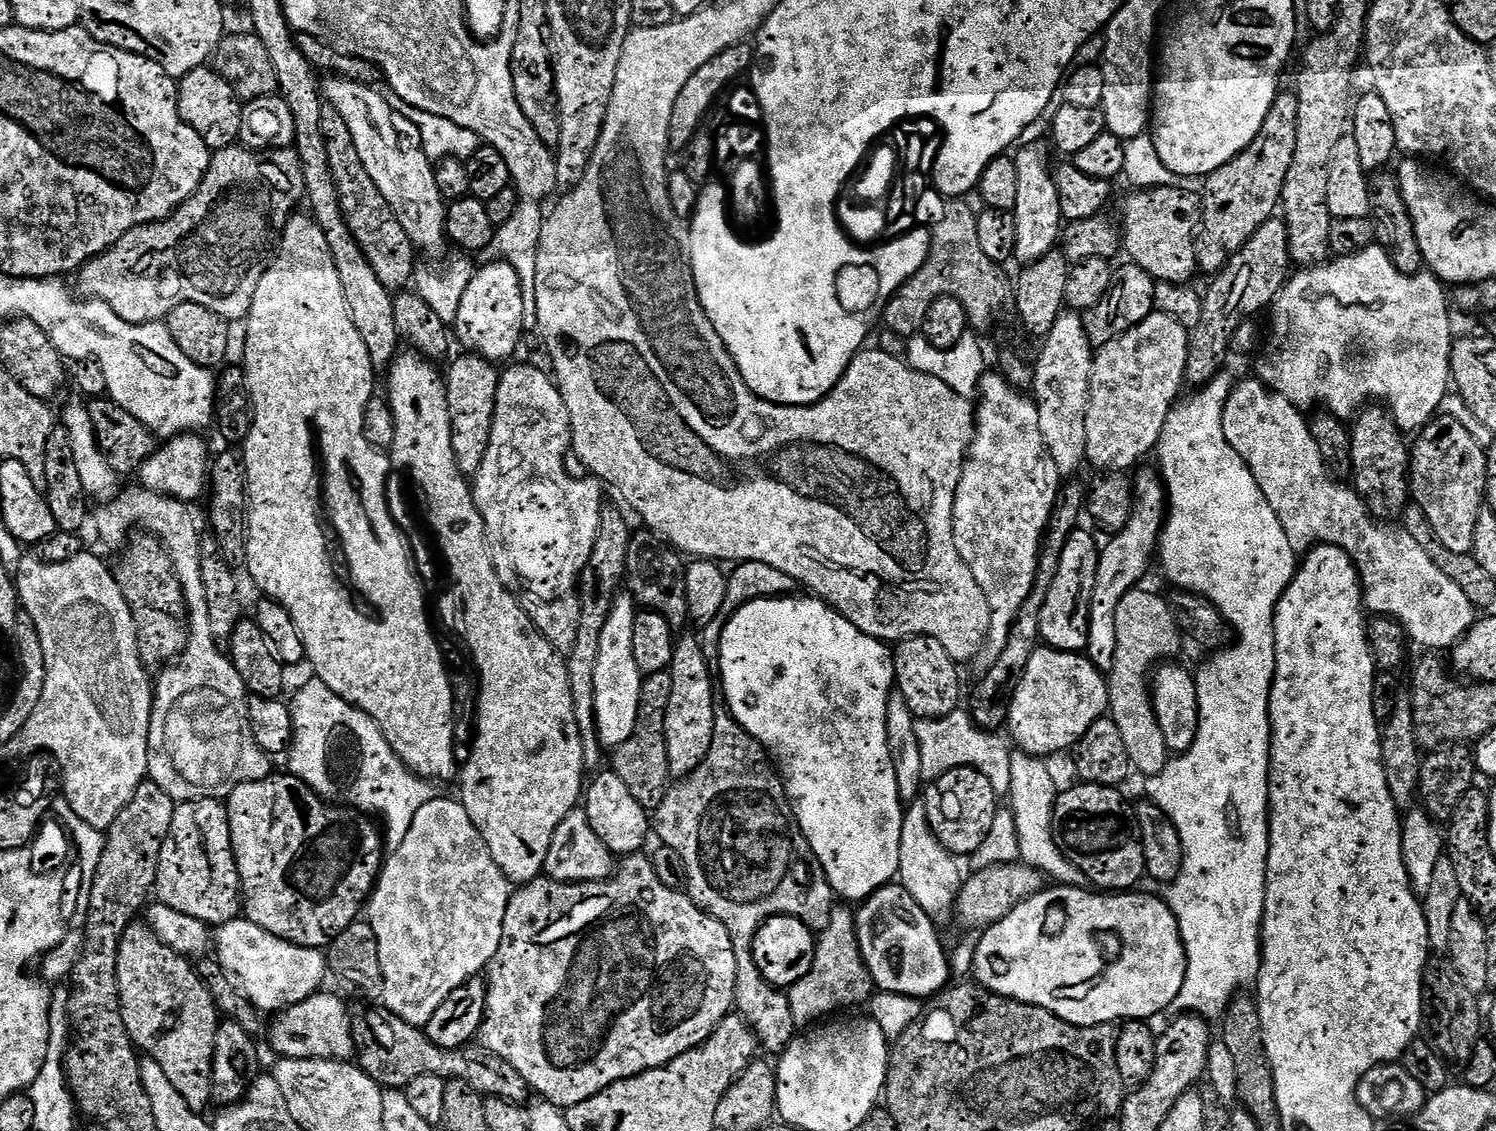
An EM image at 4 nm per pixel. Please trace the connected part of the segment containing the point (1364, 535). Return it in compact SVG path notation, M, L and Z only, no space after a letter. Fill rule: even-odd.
M1258 378L1251 379L1241 383L1239 381L1233 387L1223 410L1223 429L1227 442L1246 462L1263 496L1278 515L1286 538L1289 539L1290 548L1297 554L1303 554L1317 544L1338 546L1350 554L1359 570L1364 607L1371 615L1389 616L1398 621L1409 639L1415 645L1417 643L1424 647L1424 650L1443 652L1444 649L1447 651L1454 648L1476 621L1475 606L1463 590L1434 565L1403 526L1380 523L1353 487L1333 478L1319 453L1318 444L1314 441L1311 425L1301 409L1276 392L1270 391Z

